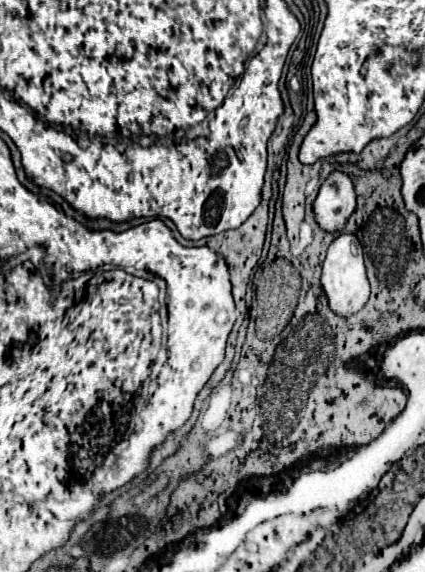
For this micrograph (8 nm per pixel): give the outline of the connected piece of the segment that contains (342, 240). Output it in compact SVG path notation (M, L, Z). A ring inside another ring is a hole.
M340 233L328 247L328 255L322 263L322 287L326 291L330 309L336 315L348 317L356 311L360 311L368 297L370 297L370 283L366 277L366 265L364 265L364 249L358 241L358 237L354 237L352 233Z

